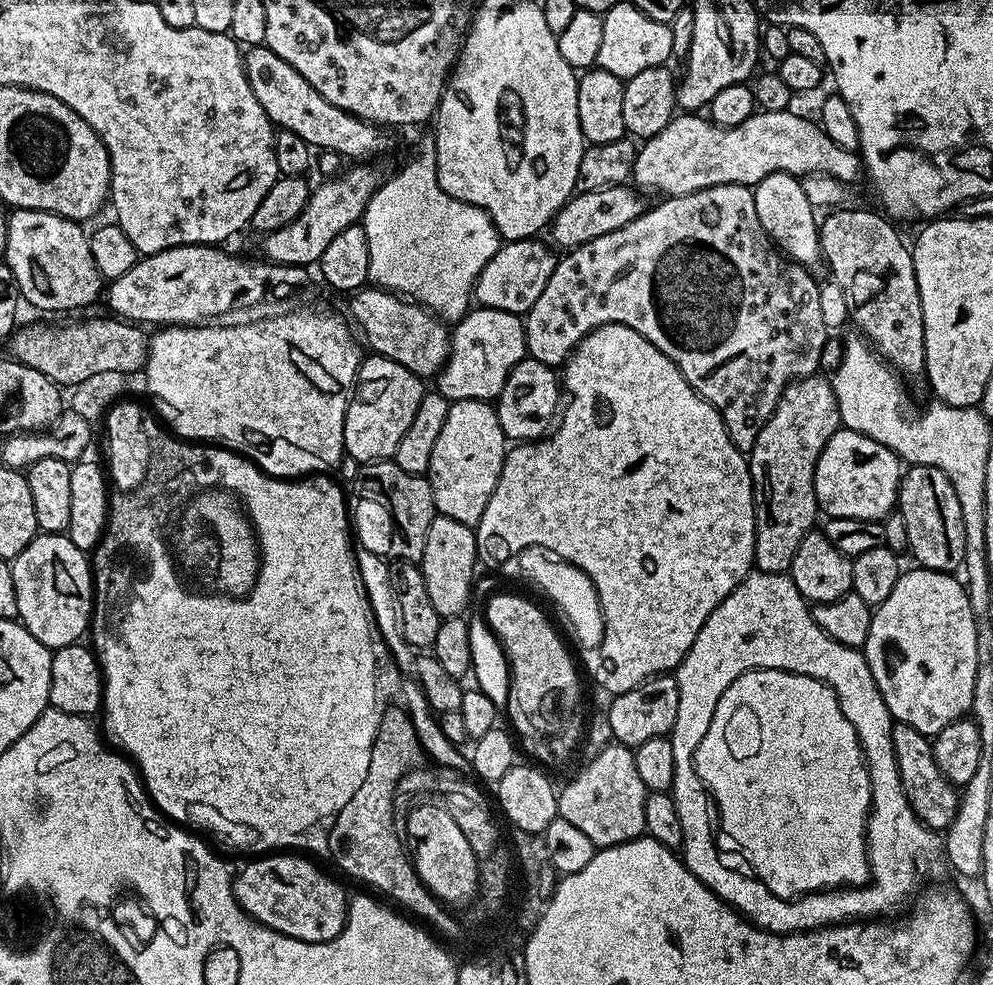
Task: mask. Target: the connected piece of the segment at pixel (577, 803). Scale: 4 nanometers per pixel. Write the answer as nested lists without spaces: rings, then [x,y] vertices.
[[[608,742],[608,745],[564,789],[559,789],[556,811],[559,819],[578,826],[578,830],[582,830],[582,834],[586,834],[586,838],[590,838],[590,842],[594,842],[597,849],[609,848],[645,835],[648,793],[642,778],[638,778],[638,766],[634,766],[633,749],[627,748],[625,744]]]

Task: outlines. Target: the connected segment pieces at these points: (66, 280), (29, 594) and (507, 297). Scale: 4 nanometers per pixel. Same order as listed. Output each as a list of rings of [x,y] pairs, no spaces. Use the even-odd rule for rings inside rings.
[[[29,208],[11,209],[8,216],[6,250],[2,254],[3,263],[14,274],[16,288],[21,297],[44,312],[64,312],[67,308],[84,308],[102,296],[102,277],[90,254],[89,233],[83,232],[81,225],[74,220],[67,220],[53,212],[30,210]]]
[[[37,534],[11,561],[12,589],[18,602],[18,620],[48,649],[75,644],[90,628],[94,607],[94,573],[89,557],[67,534]]]
[[[540,238],[531,240],[510,240],[501,243],[499,250],[482,266],[474,289],[474,300],[479,307],[506,310],[510,314],[523,317],[538,302],[550,274],[554,274],[558,256],[551,243],[543,244]]]

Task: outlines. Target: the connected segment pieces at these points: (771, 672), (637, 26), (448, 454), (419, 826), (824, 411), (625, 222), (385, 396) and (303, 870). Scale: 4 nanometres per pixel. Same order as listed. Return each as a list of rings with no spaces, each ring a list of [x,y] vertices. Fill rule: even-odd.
[[[777,668],[742,674],[718,698],[710,730],[694,754],[694,766],[714,801],[715,815],[746,847],[751,871],[775,896],[791,900],[829,888],[858,888],[869,883],[870,774],[858,734],[842,714],[830,685]]]
[[[618,2],[609,12],[603,13],[603,17],[602,43],[598,49],[595,67],[606,70],[626,82],[634,78],[634,74],[642,74],[642,70],[667,65],[673,59],[673,39],[669,25],[642,14],[638,6],[630,2]]]
[[[457,400],[449,403],[446,423],[438,434],[438,442],[434,442],[434,454],[430,454],[430,466],[426,473],[434,494],[437,513],[475,526],[486,510],[486,502],[490,502],[490,494],[494,494],[494,486],[498,486],[505,455],[506,437],[496,417],[496,409],[489,401]]]
[[[438,803],[420,804],[416,809],[412,808],[408,813],[406,840],[417,874],[437,900],[451,906],[464,904],[477,895],[480,886],[478,859],[446,807]]]
[[[823,375],[804,376],[784,388],[782,398],[774,414],[762,426],[747,457],[748,469],[752,475],[752,497],[756,503],[756,541],[754,542],[754,564],[762,572],[787,573],[794,562],[798,542],[806,533],[813,531],[812,524],[818,517],[818,505],[814,494],[814,470],[818,458],[830,442],[832,435],[842,427],[838,414],[838,402],[832,389],[831,379]]]
[[[628,184],[610,186],[593,192],[576,192],[571,200],[567,200],[560,207],[551,222],[551,243],[557,249],[571,250],[586,242],[594,242],[594,238],[602,238],[602,234],[611,234],[614,230],[622,230],[622,226],[630,226],[630,222],[634,222],[634,218],[638,218],[646,210],[643,198],[645,199],[635,187]]]
[[[375,354],[361,359],[360,372],[348,401],[346,418],[344,419],[344,450],[353,456],[358,464],[373,464],[375,460],[391,460],[398,450],[398,442],[402,442],[402,434],[406,434],[410,422],[414,422],[414,414],[418,414],[418,402],[422,402],[426,391],[425,381],[415,376],[406,366],[394,362],[385,356]]]
[[[268,854],[249,860],[252,861],[241,872],[235,873],[232,886],[236,900],[248,916],[306,943],[324,944],[344,929],[350,915],[349,897],[344,897],[343,886],[331,880],[315,859],[304,854]]]

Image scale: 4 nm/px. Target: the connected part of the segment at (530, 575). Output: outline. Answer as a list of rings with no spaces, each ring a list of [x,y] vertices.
[[[526,547],[514,553],[500,565],[500,572],[512,579],[534,584],[540,588],[564,614],[575,642],[586,650],[597,651],[605,636],[604,615],[592,579],[573,564],[557,560],[540,547]]]

